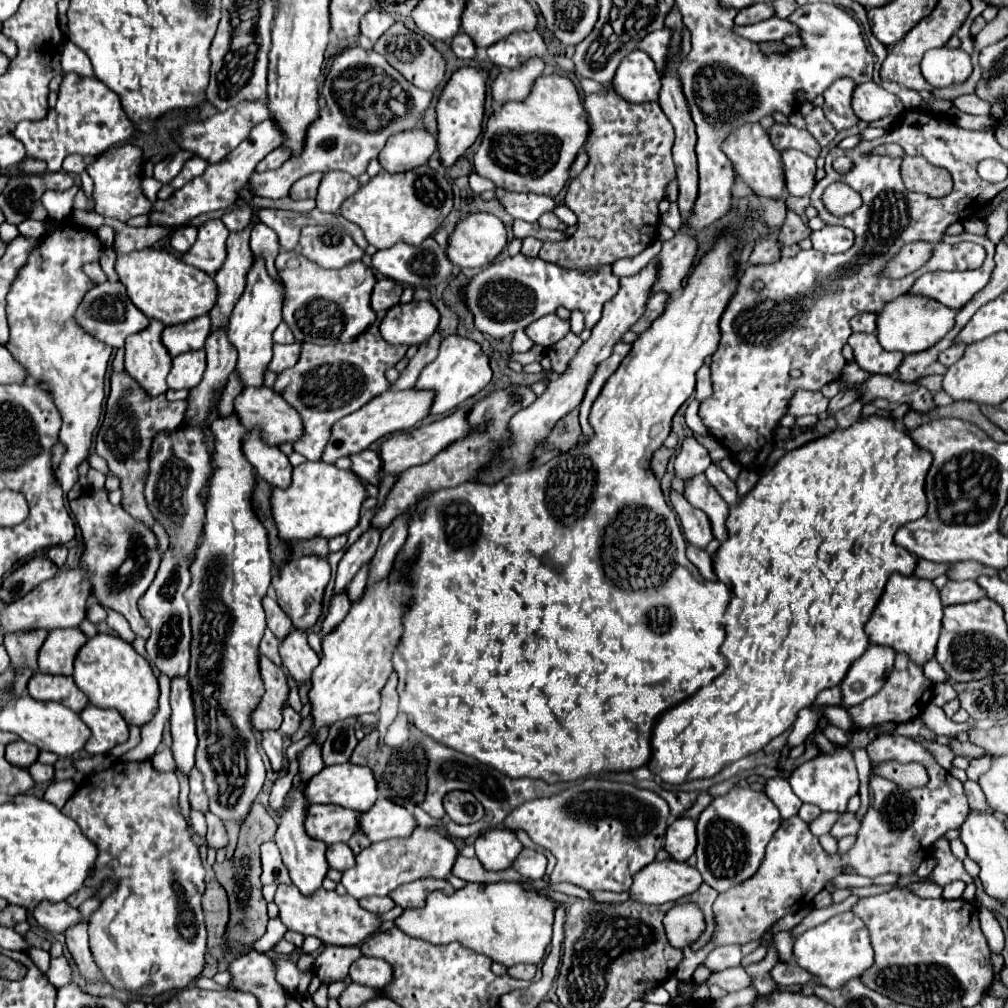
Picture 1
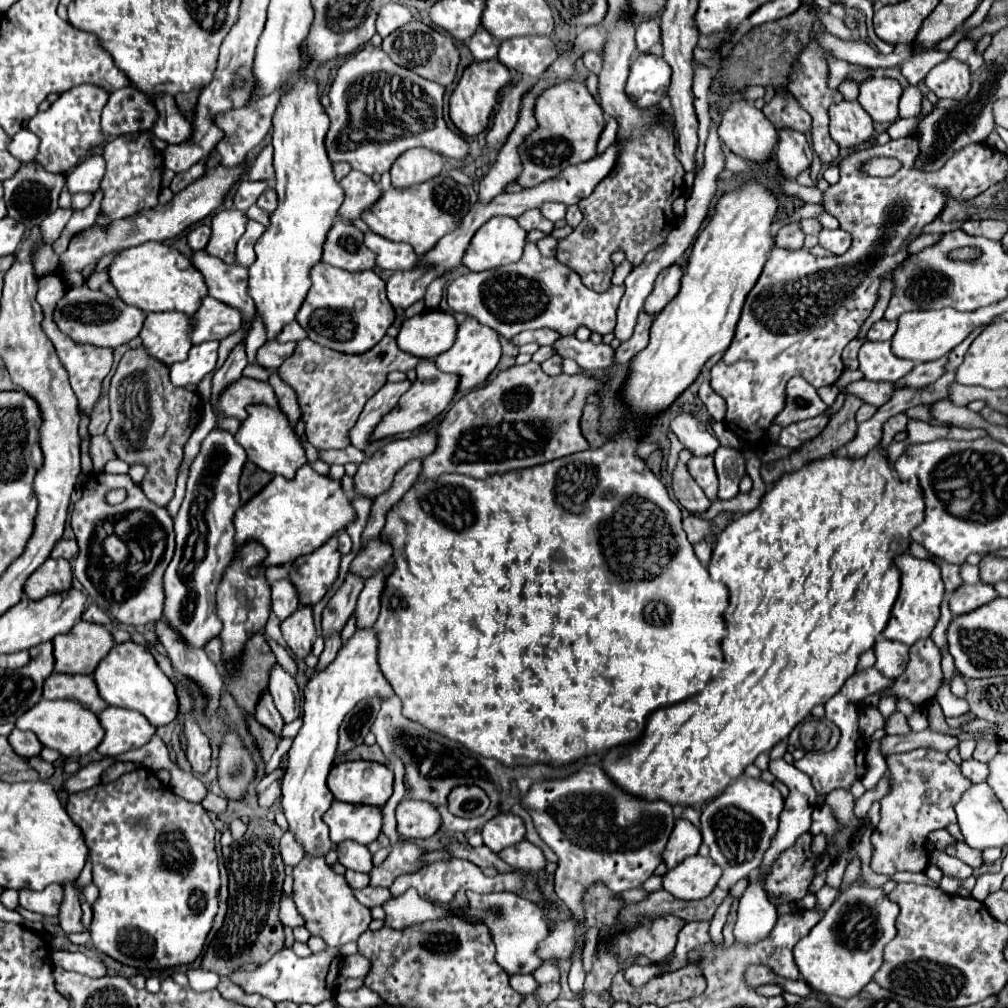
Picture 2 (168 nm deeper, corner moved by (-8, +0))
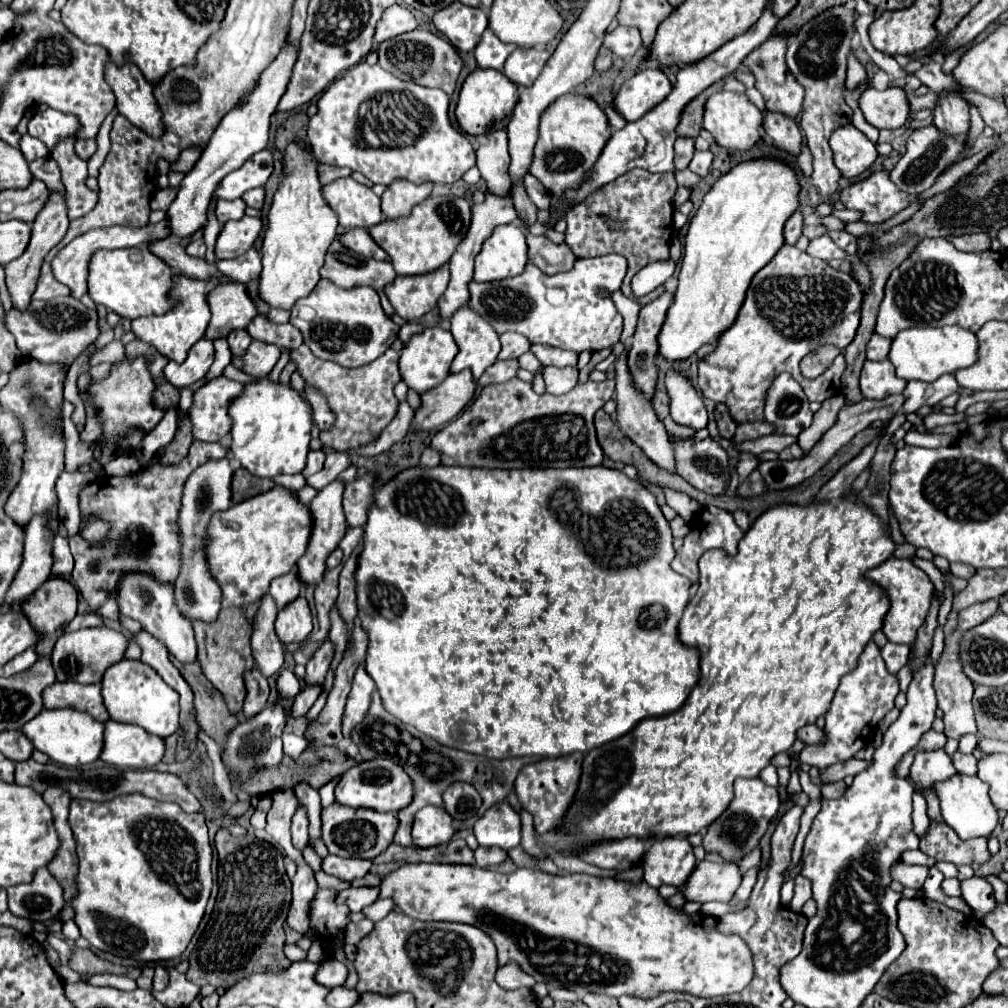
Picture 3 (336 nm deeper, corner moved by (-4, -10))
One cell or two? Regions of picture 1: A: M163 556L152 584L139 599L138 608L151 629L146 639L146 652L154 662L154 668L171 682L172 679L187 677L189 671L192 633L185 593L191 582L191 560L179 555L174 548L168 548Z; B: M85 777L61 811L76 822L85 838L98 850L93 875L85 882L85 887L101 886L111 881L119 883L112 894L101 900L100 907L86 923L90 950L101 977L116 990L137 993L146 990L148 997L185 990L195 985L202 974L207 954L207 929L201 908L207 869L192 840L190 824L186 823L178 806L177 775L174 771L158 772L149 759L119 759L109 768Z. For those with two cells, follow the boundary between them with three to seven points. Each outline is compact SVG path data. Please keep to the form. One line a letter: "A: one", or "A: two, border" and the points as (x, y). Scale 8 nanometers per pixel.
A: one
B: one

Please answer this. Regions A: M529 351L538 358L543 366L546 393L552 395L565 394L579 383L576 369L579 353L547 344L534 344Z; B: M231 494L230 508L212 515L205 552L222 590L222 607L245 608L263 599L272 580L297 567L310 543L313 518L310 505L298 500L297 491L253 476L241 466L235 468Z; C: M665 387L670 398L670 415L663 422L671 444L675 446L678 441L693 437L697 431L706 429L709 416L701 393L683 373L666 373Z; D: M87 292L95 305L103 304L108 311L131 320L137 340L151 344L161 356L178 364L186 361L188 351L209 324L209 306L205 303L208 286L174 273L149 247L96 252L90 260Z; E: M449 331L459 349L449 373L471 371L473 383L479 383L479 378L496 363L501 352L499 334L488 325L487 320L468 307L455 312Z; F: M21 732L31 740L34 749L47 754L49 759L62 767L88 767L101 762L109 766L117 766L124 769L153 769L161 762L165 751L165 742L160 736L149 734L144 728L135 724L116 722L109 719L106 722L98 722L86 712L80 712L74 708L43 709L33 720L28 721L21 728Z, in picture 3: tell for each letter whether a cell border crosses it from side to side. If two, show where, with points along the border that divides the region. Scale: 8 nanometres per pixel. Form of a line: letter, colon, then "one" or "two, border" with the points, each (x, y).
A: two, border (543, 367), (571, 366), (575, 369)
B: two, border (275, 485), (251, 498), (232, 504)
C: two, border (670, 415), (680, 425), (692, 427), (696, 431)
D: two, border (175, 273), (170, 293), (175, 305), (171, 310), (131, 320)
E: one
F: two, border (103, 722), (102, 749), (98, 757), (99, 761)

